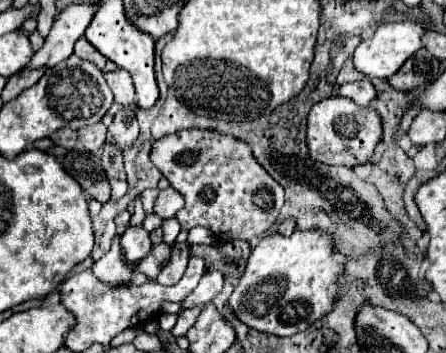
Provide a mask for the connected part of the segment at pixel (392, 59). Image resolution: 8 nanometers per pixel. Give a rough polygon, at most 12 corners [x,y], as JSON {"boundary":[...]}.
{"boundary":[[413,21],[379,25],[361,41],[353,65],[389,79],[423,47]]}

